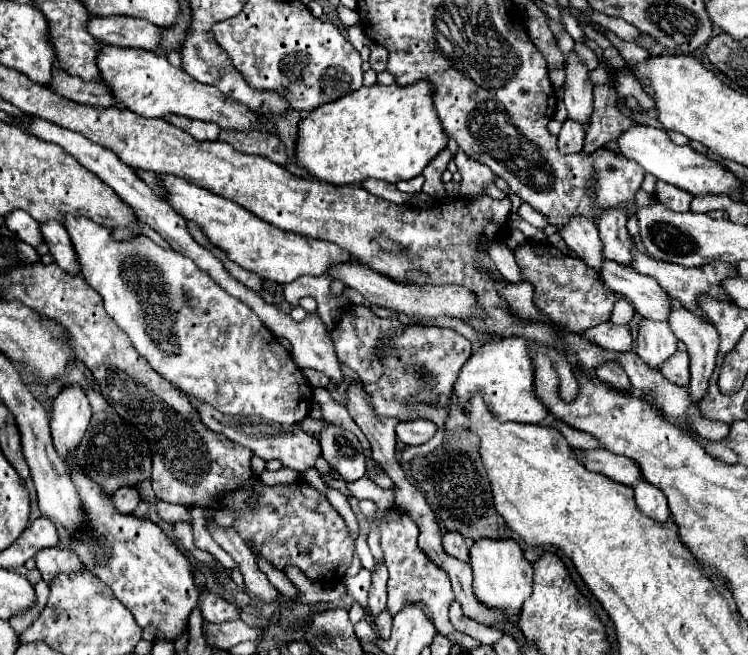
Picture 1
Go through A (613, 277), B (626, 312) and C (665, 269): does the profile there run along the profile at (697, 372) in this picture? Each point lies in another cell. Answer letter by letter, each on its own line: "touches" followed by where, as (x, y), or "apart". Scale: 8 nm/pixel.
A: touches (671, 309)
B: apart
C: touches (690, 311)

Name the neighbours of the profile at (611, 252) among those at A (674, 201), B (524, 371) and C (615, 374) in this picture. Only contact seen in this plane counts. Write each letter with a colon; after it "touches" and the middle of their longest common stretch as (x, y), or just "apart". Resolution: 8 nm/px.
A: apart
B: apart
C: apart

